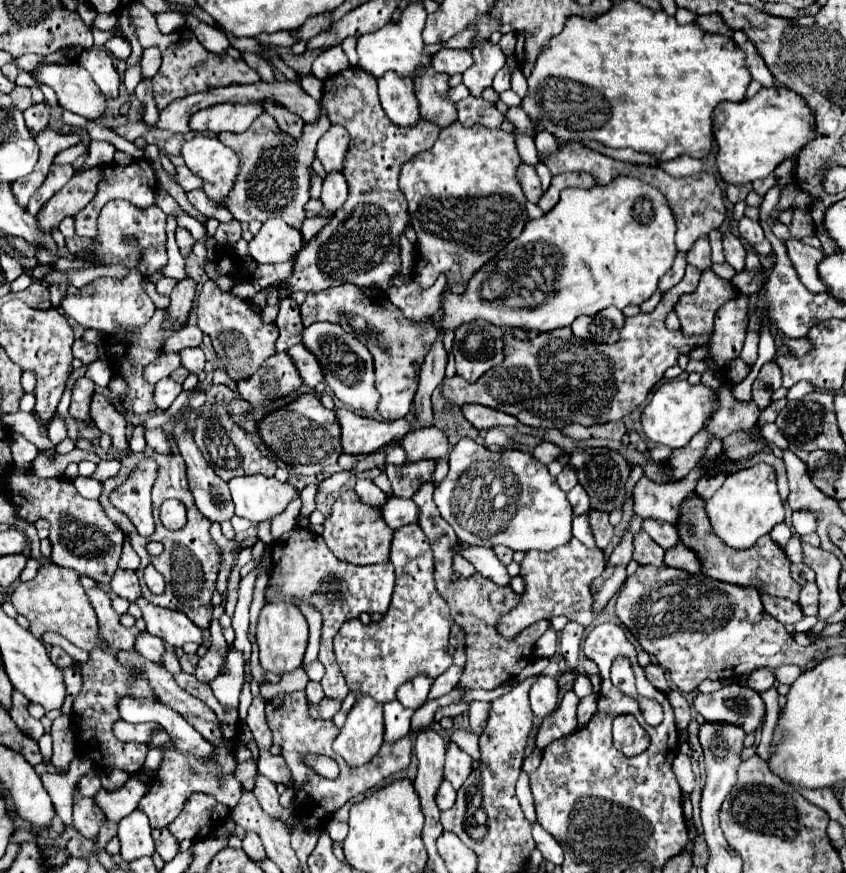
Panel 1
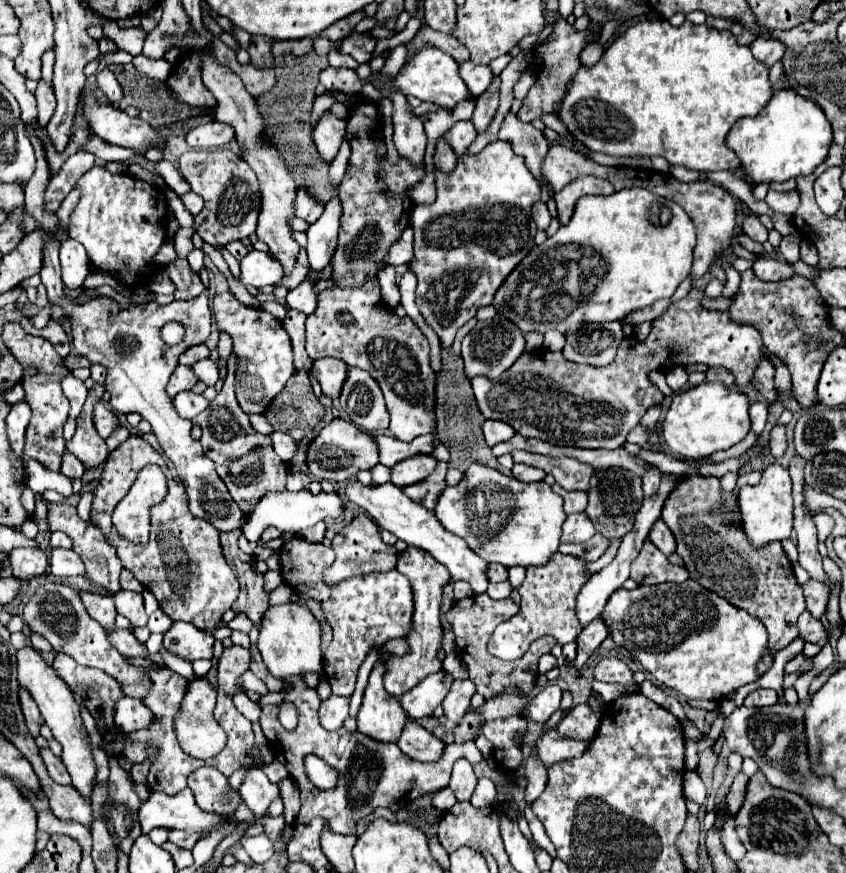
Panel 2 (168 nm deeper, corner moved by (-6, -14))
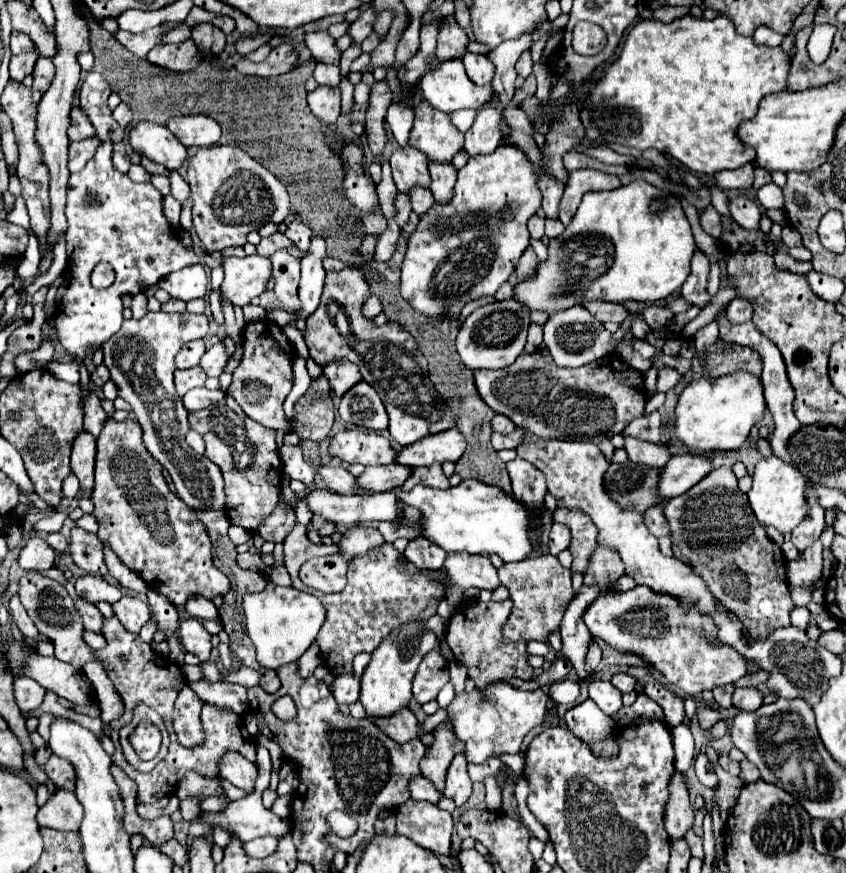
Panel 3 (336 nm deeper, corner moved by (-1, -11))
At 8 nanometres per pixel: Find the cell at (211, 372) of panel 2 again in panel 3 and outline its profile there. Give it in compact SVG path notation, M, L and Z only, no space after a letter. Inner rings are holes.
M218 342L210 350L206 350L206 354L200 360L200 366L204 368L204 372L208 376L220 376L224 372L224 368L226 368L228 360L230 360L230 356L226 352L224 342Z

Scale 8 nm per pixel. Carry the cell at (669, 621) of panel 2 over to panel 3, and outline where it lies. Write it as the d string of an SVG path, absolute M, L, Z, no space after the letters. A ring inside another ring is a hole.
M636 586L628 592L600 594L582 616L594 638L602 638L620 652L634 652L646 658L668 682L690 696L704 690L732 684L746 676L746 660L730 646L708 644L706 636L716 632L710 616L684 610L684 606L666 594L654 594L648 586Z

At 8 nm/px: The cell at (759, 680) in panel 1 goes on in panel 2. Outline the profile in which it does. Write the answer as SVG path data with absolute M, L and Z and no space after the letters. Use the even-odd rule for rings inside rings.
M757 689L745 697L747 707L767 707L777 703L777 693L775 689Z

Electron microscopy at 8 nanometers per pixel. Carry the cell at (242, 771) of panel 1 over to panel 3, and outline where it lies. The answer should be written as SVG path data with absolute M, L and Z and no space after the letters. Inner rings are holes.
M186 798L180 802L180 812L184 822L190 822L194 816L198 816L198 804L200 804L200 798Z

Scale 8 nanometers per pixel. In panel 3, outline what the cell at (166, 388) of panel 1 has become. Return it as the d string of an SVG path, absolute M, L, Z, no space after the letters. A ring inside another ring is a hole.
M194 388L190 390L182 400L184 400L184 406L186 410L202 410L202 408L208 408L216 402L220 402L226 394L220 390L208 390L208 388Z

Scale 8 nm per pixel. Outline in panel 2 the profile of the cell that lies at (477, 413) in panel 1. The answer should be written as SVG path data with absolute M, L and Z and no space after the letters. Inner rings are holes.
M485 421L483 433L485 433L485 441L489 447L497 445L499 441L507 441L511 435L515 435L513 427L509 427L507 423L501 423L501 421Z

